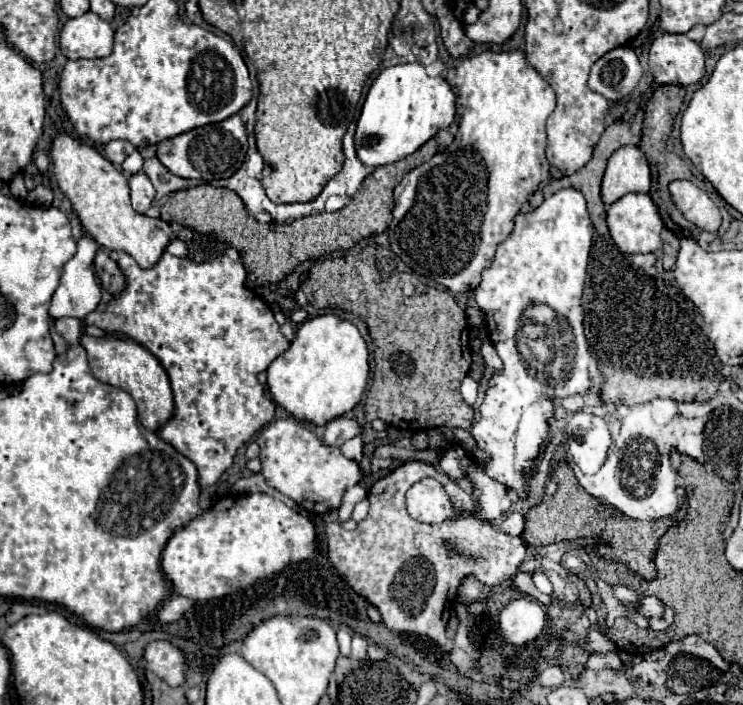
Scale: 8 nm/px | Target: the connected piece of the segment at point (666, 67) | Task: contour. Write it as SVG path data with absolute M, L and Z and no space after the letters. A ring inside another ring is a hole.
M660 34L650 46L650 72L658 84L696 84L704 76L704 52L684 34Z

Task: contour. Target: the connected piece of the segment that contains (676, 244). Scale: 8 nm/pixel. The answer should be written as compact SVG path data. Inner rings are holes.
M664 228L662 230L662 264L664 264L664 270L670 270L674 264L676 264L676 256L678 256L678 250L680 250L680 240L668 230Z

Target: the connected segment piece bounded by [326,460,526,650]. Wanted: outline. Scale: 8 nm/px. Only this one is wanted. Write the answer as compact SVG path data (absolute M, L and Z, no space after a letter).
M418 460L404 462L370 488L370 510L368 516L358 522L356 530L344 530L338 522L326 524L328 560L362 598L378 608L382 624L388 630L426 636L444 650L452 650L454 644L446 636L448 610L456 600L456 590L464 576L474 574L488 586L506 584L522 564L526 544L520 536L508 536L490 522L472 516L436 526L412 520L406 512L404 494L424 476L434 476L444 488L450 488L450 498L458 508L472 508L472 496L454 480L446 478L446 474L440 474L432 464Z

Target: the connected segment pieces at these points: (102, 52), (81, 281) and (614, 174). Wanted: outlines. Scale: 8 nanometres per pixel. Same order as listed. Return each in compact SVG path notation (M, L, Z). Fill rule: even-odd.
M94 12L70 18L60 30L60 50L68 60L104 58L112 52L114 30Z
M84 232L78 242L78 252L74 254L74 258L70 262L66 262L64 266L64 272L62 272L62 278L60 278L60 286L58 290L54 292L52 296L52 302L50 302L50 316L54 320L58 318L64 318L64 316L72 316L72 318L86 318L100 302L100 286L96 282L96 276L94 276L94 268L92 268L92 260L94 260L94 254L98 250L98 244Z
M638 146L618 148L602 178L602 202L610 206L628 192L646 194L650 190L650 168Z

